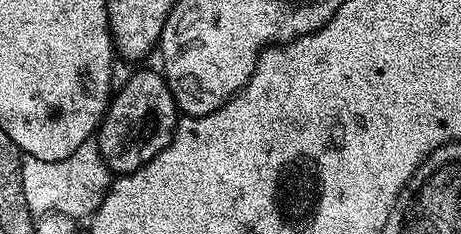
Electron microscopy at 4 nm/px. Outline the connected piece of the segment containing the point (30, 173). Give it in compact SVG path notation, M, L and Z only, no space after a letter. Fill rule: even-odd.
M94 138L86 139L73 154L61 161L24 158L21 164L23 192L25 201L29 201L29 205L35 205L35 208L31 210L32 215L36 217L51 214L91 217L104 206L103 198L105 200L108 198L113 182L113 171L108 160L107 163L103 160L103 155L95 142Z

